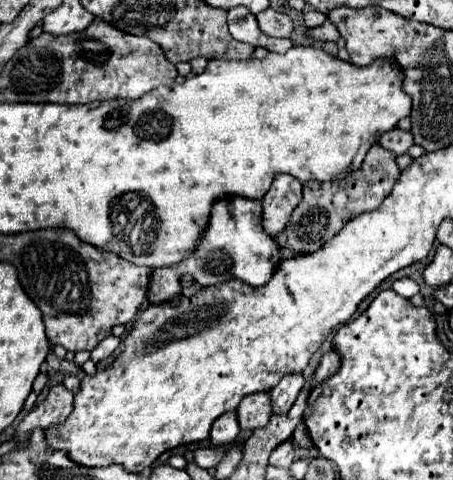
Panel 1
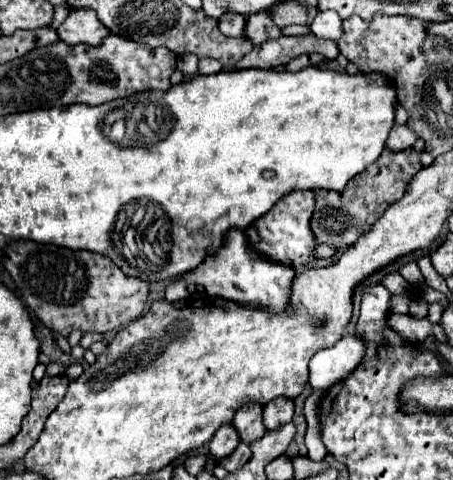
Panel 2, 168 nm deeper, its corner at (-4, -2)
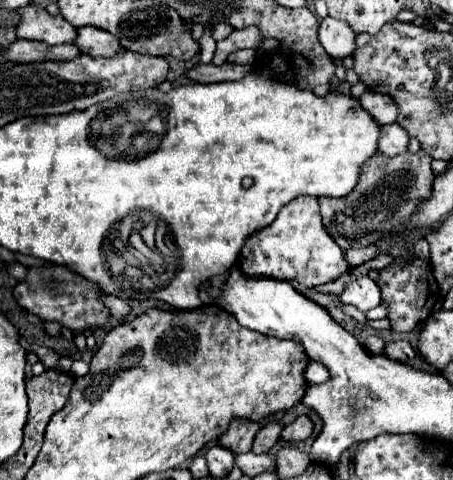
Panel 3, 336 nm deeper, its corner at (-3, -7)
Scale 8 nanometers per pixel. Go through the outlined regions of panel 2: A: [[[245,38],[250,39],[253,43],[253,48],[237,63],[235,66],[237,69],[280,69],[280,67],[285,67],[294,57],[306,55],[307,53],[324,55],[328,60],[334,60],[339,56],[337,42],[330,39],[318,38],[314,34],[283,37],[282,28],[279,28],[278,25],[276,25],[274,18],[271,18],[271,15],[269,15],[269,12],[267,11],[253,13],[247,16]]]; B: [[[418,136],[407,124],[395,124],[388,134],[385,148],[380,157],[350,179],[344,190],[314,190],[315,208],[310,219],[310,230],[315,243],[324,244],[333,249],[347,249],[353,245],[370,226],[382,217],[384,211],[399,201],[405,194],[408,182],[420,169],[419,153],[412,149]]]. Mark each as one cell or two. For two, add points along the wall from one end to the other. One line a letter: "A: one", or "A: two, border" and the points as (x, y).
A: two, border (282, 36), (267, 40), (253, 45)
B: two, border (385, 147), (387, 146), (392, 150), (411, 148)

